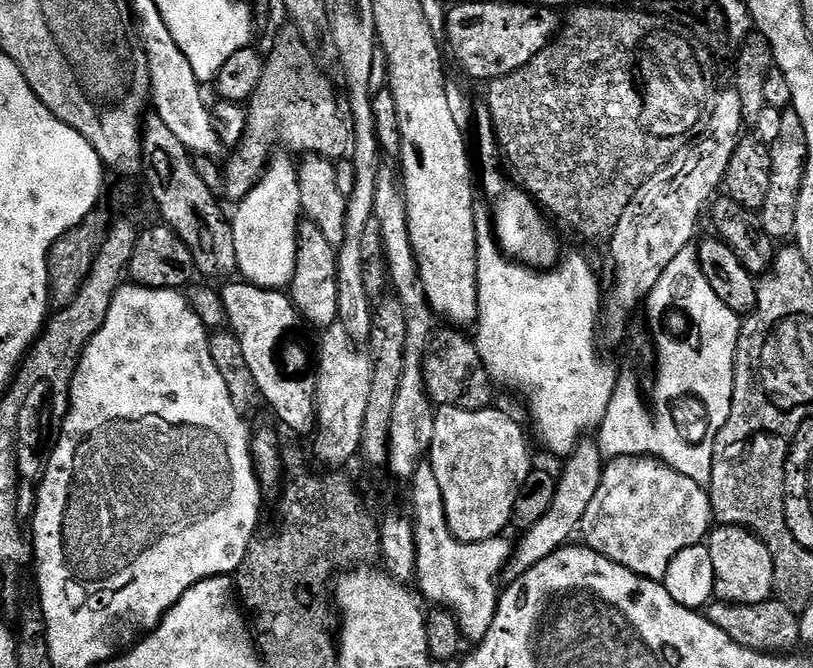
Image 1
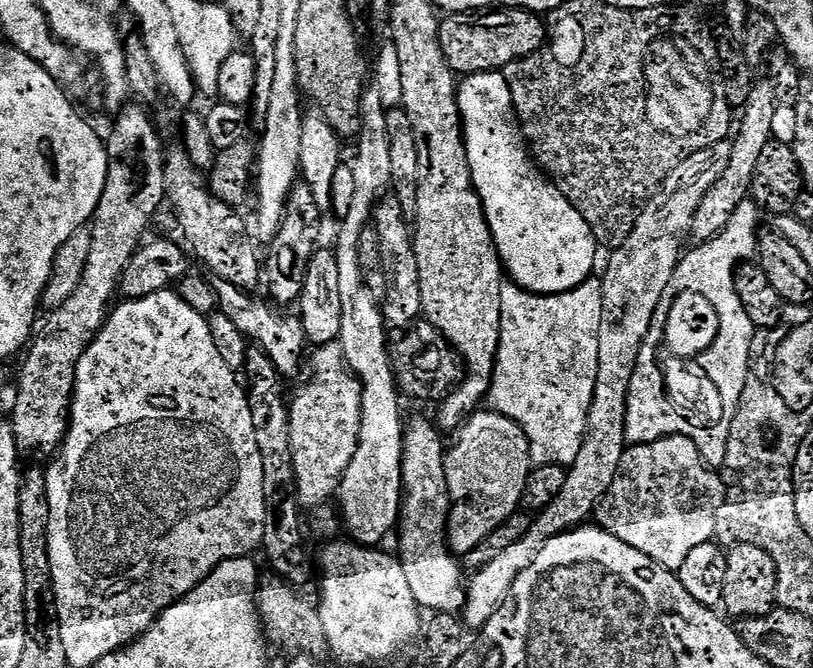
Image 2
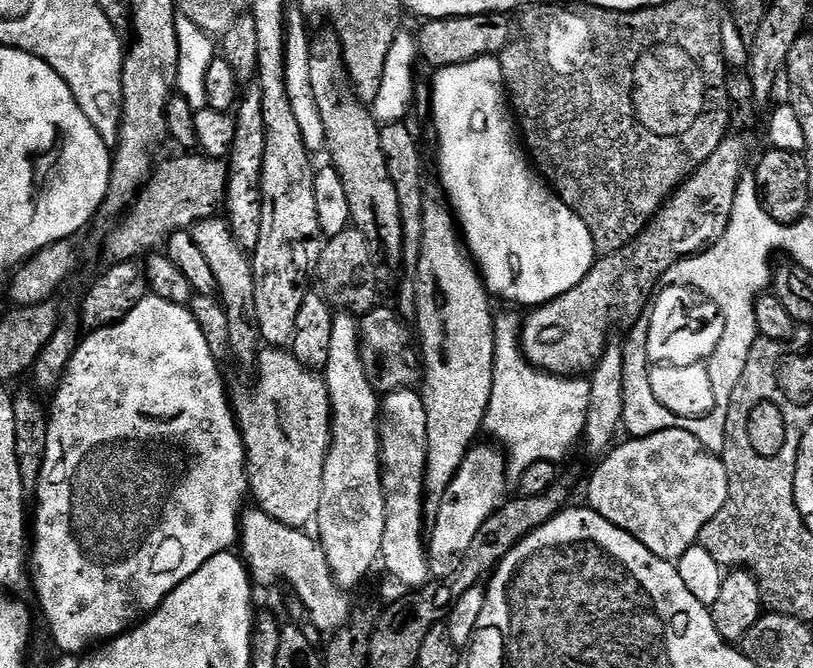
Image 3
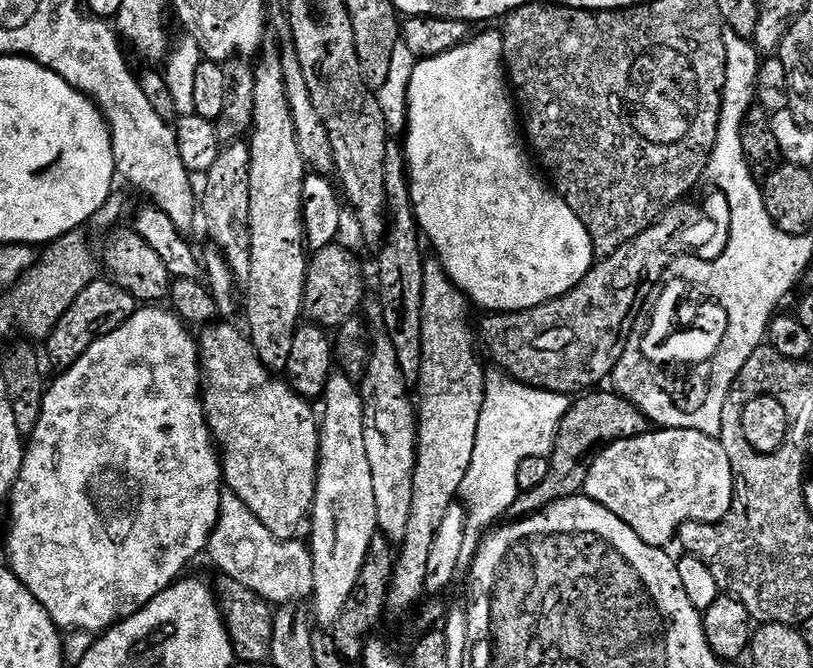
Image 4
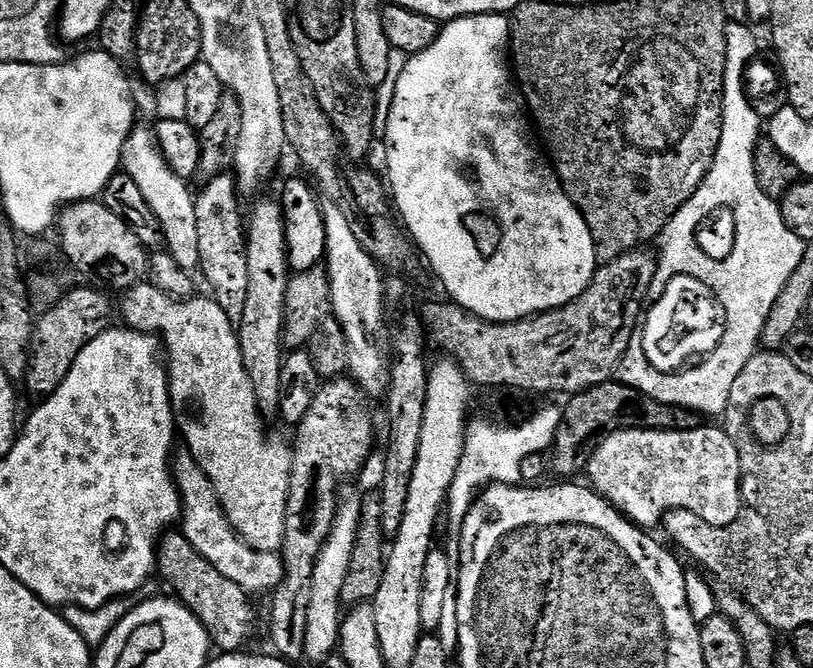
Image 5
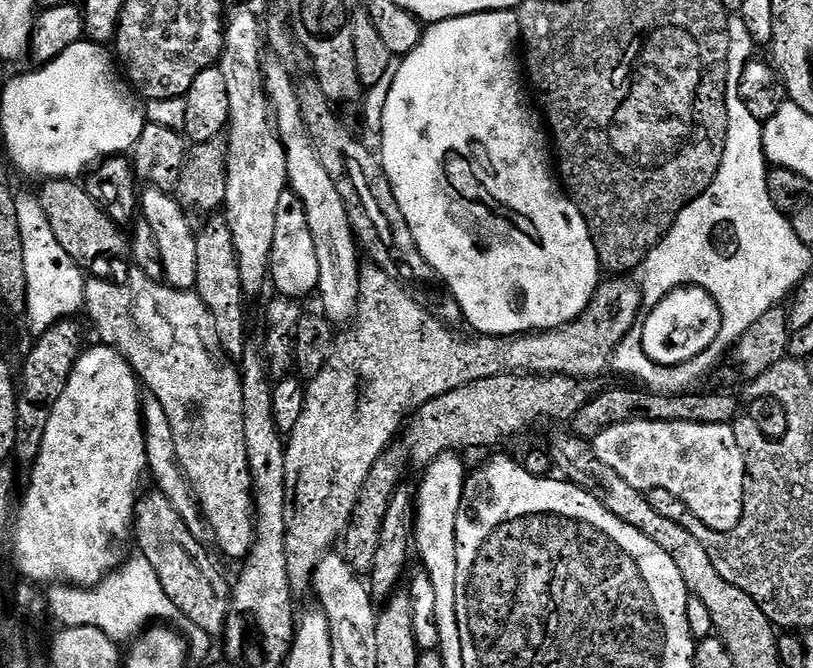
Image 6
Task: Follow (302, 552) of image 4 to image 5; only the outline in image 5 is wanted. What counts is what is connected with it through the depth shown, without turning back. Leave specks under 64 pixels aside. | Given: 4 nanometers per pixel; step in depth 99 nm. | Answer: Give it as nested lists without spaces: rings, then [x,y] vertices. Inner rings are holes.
[[[186,452],[181,456],[173,463],[173,480],[180,492],[180,531],[184,537],[220,574],[237,583],[249,595],[256,596],[258,592],[268,594],[275,591],[284,577],[283,557],[275,552],[255,551],[241,540],[221,509],[213,483],[206,478],[205,472],[197,466],[191,455]]]

